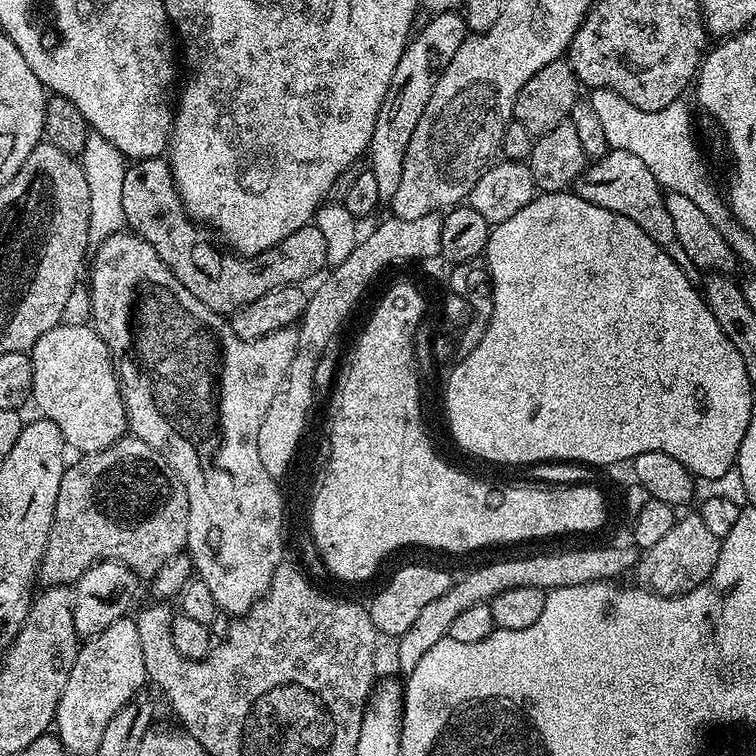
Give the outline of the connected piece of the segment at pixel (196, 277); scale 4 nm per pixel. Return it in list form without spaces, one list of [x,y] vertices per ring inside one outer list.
[[[164,158],[137,160],[127,165],[122,203],[125,225],[154,246],[158,258],[166,262],[174,278],[178,278],[178,282],[182,282],[182,286],[186,286],[202,306],[210,306],[210,310],[221,314],[237,312],[270,290],[303,285],[303,280],[310,279],[315,272],[323,273],[328,264],[324,235],[315,226],[294,230],[290,238],[256,256],[223,256],[215,252],[208,245],[209,233],[184,209],[172,171]]]

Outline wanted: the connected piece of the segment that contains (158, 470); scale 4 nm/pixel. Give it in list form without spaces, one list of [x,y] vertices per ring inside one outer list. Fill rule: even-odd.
[[[121,438],[101,452],[85,455],[77,464],[69,463],[65,467],[50,538],[38,573],[45,585],[75,585],[86,570],[104,560],[117,560],[134,569],[137,576],[152,578],[164,564],[187,549],[188,495],[178,474],[168,465],[159,447],[144,438],[128,439]]]

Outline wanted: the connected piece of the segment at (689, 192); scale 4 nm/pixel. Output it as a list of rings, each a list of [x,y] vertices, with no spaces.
[[[609,88],[595,89],[590,99],[598,119],[602,121],[609,149],[617,148],[626,150],[626,154],[637,155],[649,167],[664,191],[683,194],[692,199],[705,216],[734,215],[727,199],[721,193],[718,194],[708,178],[696,150],[696,140],[692,137],[692,116],[683,99],[675,100],[670,106],[666,106],[666,110],[657,112],[638,110],[638,106],[626,102],[626,98]]]

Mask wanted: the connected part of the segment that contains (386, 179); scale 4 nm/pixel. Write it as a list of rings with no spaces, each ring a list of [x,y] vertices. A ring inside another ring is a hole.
[[[459,11],[438,12],[424,24],[424,29],[411,37],[402,54],[398,58],[398,66],[394,70],[394,78],[390,78],[390,90],[386,90],[386,98],[382,102],[382,110],[378,110],[378,118],[374,122],[374,134],[368,144],[367,155],[372,156],[370,170],[378,181],[378,194],[381,201],[390,202],[394,198],[394,190],[398,190],[398,182],[402,182],[402,162],[406,154],[406,146],[410,146],[410,138],[414,138],[414,126],[418,126],[418,118],[422,118],[422,110],[426,110],[426,102],[430,102],[430,94],[434,94],[434,86],[440,75],[450,66],[450,58],[458,54],[458,46],[469,35],[465,17]]]

